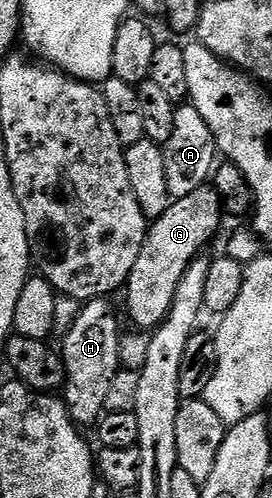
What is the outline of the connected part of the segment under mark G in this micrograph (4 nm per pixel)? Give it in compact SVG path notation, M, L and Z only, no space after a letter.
M206 184L193 191L193 195L185 195L185 199L172 200L169 211L150 222L141 255L137 255L137 263L133 263L133 271L125 286L125 294L131 300L127 313L139 328L136 330L154 331L162 325L164 317L171 310L181 277L187 273L196 257L206 250L203 248L214 239L223 217L225 210L219 192Z

